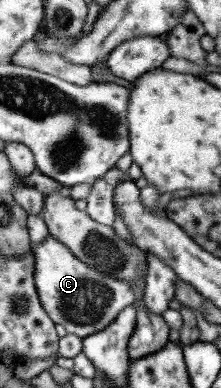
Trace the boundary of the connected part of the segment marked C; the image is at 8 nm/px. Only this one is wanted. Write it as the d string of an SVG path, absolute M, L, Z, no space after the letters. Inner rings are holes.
M47 233L45 239L41 239L41 241L37 241L35 245L31 246L30 252L33 254L33 258L35 258L32 276L33 287L41 304L41 309L47 314L53 326L59 324L59 326L65 329L67 334L73 334L79 338L95 334L99 330L106 328L115 319L115 316L123 311L123 308L132 305L134 299L127 281L111 278L105 275L105 273L87 266L75 258L75 255L71 254L67 246L57 241L49 233Z

